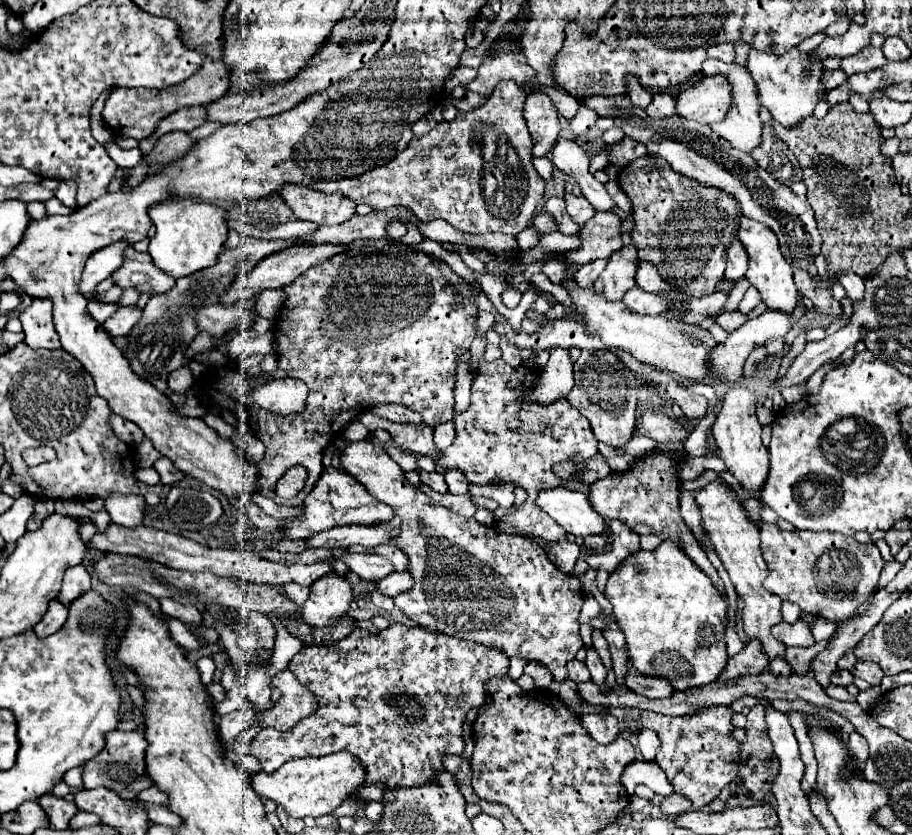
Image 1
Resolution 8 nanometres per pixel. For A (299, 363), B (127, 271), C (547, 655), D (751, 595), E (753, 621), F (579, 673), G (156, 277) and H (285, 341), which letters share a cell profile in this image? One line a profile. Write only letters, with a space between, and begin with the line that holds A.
A H
B G
C
D E
F

